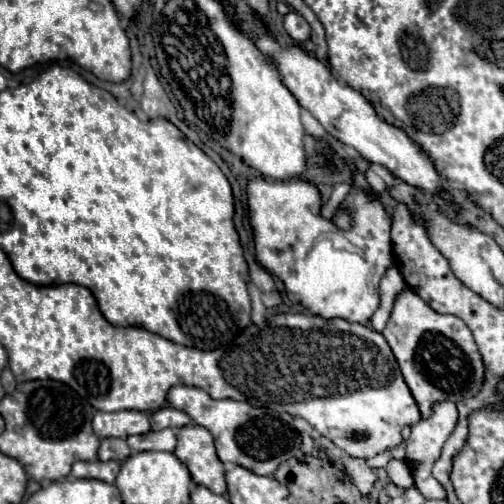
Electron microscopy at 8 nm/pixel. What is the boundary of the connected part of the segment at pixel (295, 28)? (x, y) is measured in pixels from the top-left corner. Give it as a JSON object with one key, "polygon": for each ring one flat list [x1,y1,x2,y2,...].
{"polygon":[[288,11,284,15,284,29,288,31,288,35,296,43,304,43,310,37,310,25,308,25,308,21,300,13,296,13,296,11]]}

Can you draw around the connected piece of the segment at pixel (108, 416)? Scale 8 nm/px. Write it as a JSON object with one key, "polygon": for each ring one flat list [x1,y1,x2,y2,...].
{"polygon":[[98,411,94,415,92,427,98,437,122,437,128,435,142,435,150,431,150,421,144,411,116,411,106,413]]}

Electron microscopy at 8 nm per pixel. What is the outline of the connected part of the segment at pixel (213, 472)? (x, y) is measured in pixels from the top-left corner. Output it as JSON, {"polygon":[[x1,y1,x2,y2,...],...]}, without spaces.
{"polygon":[[190,423,176,429,176,437,178,445,174,455,190,469,192,479,198,485,208,487,212,493,224,495,224,463,216,455,210,431,196,423]]}

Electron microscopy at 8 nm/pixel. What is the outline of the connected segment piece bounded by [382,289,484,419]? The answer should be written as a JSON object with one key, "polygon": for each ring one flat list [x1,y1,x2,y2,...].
{"polygon":[[404,289,394,303,394,311,390,313,382,335,394,351,404,381,408,383,424,419,432,415,436,403,460,403,480,393,484,385,482,355,472,331,460,317,436,313,412,289]]}

